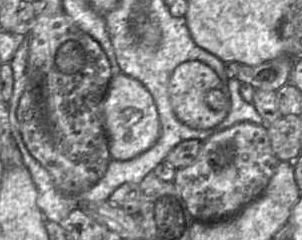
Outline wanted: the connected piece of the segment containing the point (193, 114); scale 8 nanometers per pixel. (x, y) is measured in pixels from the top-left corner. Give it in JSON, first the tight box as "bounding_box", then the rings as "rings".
{"bounding_box":[168,61,228,129],"rings":[[[186,61],[178,65],[169,82],[168,94],[172,109],[176,117],[184,124],[194,129],[209,129],[219,125],[228,115],[228,110],[213,110],[206,102],[206,94],[211,89],[221,89],[223,83],[217,73],[201,61]]]}

